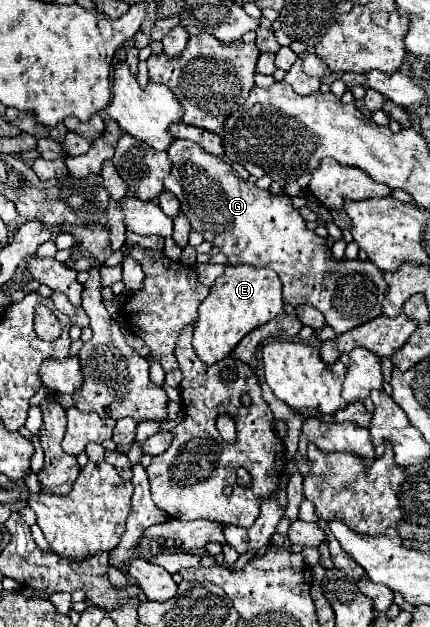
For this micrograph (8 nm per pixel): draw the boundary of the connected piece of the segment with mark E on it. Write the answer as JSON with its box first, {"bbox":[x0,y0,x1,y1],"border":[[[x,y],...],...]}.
{"bbox":[194,264,282,364],"border":[[[228,264],[226,272],[216,278],[208,298],[198,308],[200,316],[194,328],[194,350],[206,364],[216,364],[226,358],[248,332],[276,318],[282,310],[282,284],[274,270],[254,268],[250,264]]]}

